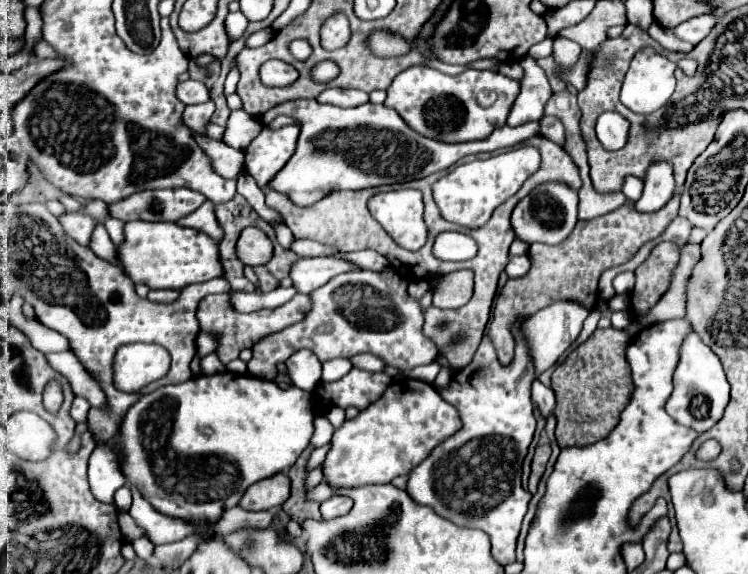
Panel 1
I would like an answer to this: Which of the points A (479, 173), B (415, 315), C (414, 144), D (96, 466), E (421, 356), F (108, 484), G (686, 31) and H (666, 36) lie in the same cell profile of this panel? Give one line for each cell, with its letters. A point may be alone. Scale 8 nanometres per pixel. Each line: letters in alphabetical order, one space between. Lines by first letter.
A
B E
C
D F
G
H

